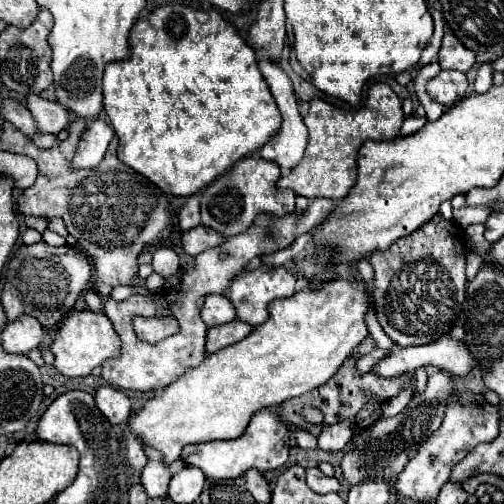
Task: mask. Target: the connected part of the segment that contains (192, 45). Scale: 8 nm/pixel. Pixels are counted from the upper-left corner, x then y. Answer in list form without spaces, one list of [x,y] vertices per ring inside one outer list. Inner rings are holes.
[[[183,3],[165,5],[165,7],[155,9],[149,17],[139,19],[133,25],[133,29],[129,33],[129,59],[111,61],[105,67],[105,73],[103,73],[103,105],[105,105],[107,117],[109,117],[111,125],[113,125],[113,129],[115,129],[115,133],[119,137],[117,157],[125,165],[129,165],[131,169],[135,169],[141,175],[145,175],[147,179],[151,179],[151,183],[155,183],[167,195],[187,197],[187,195],[193,195],[199,189],[207,187],[215,177],[229,171],[233,167],[233,163],[237,163],[239,159],[247,157],[249,153],[261,149],[267,143],[267,139],[281,125],[281,115],[277,111],[277,103],[275,103],[275,99],[273,99],[273,95],[269,91],[269,85],[267,85],[265,77],[261,75],[261,71],[257,67],[255,51],[245,43],[245,39],[237,33],[237,29],[229,21],[225,21],[215,9],[207,11],[207,15],[209,15],[209,19],[205,23],[201,23],[201,21],[197,21],[195,11],[191,11],[191,5],[183,5]]]

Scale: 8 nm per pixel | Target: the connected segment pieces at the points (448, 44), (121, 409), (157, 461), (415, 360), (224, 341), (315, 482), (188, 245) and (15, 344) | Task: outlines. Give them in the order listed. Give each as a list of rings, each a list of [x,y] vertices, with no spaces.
[[[445,23],[445,35],[439,49],[439,65],[443,69],[457,69],[467,73],[473,63],[475,63],[475,53],[467,51],[467,47],[463,47],[463,43],[459,43],[455,35],[451,35],[451,29]]]
[[[101,387],[95,393],[95,403],[99,411],[109,419],[109,423],[125,423],[131,415],[131,401],[121,389],[113,387]]]
[[[147,449],[147,457],[149,457],[149,463],[141,473],[141,485],[145,487],[145,493],[149,495],[149,499],[165,499],[171,473],[163,465],[161,455],[155,449]]]
[[[441,337],[433,343],[427,343],[427,345],[417,345],[417,347],[397,347],[393,349],[387,357],[379,359],[371,371],[375,371],[377,375],[381,377],[399,377],[399,375],[405,375],[405,373],[413,373],[415,369],[419,367],[429,367],[433,365],[435,369],[439,371],[445,371],[449,373],[451,377],[465,377],[467,373],[471,373],[473,367],[477,367],[479,363],[475,363],[471,351],[467,351],[467,345],[463,341],[457,341],[457,339],[451,339],[451,337]]]
[[[239,319],[231,321],[231,323],[225,323],[225,325],[211,327],[207,331],[207,353],[215,353],[223,347],[229,347],[229,345],[245,339],[251,331],[253,331],[253,327],[239,321]]]
[[[317,467],[307,469],[307,485],[315,493],[333,493],[339,491],[339,481],[335,477],[325,477]]]
[[[199,225],[199,227],[193,227],[191,231],[183,233],[183,249],[191,257],[195,257],[211,247],[219,247],[219,243],[225,243],[225,239],[217,231],[211,231],[211,227]]]
[[[21,315],[17,321],[7,323],[1,331],[1,345],[7,353],[29,353],[39,347],[45,331],[31,315]]]

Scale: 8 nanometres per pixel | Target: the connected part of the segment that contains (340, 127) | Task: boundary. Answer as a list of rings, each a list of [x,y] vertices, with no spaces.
[[[373,83],[369,89],[367,103],[359,109],[341,109],[323,99],[313,99],[309,103],[309,113],[305,115],[305,125],[309,129],[309,145],[297,167],[285,173],[277,187],[291,189],[297,195],[327,197],[341,201],[349,195],[357,179],[357,155],[363,141],[391,141],[399,135],[405,115],[401,111],[401,99],[385,83]]]

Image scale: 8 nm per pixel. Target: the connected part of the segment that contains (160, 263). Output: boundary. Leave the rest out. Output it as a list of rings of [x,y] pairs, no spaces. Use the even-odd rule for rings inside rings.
[[[159,247],[153,253],[151,265],[153,265],[155,273],[159,273],[163,279],[169,279],[171,275],[175,275],[179,271],[179,255],[169,247]]]

